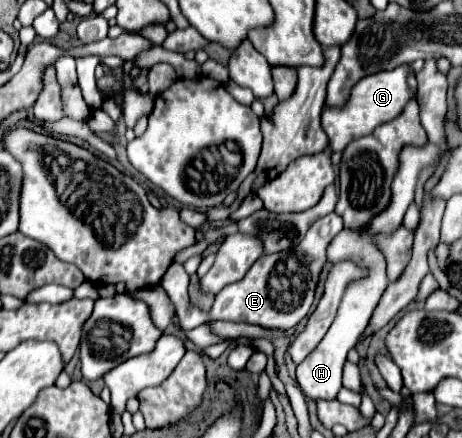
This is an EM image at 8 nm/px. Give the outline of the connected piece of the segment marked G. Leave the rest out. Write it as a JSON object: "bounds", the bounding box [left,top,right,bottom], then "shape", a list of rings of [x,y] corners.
{"bounds":[320,65,414,151],"shape":[[[402,65],[402,67],[396,67],[394,71],[378,71],[376,75],[366,75],[352,87],[350,97],[344,103],[344,107],[324,105],[320,121],[322,121],[324,133],[328,135],[332,151],[342,151],[348,141],[372,133],[378,125],[392,121],[394,117],[398,117],[402,113],[404,105],[414,95],[406,83],[408,71],[410,71],[410,67]]]}

